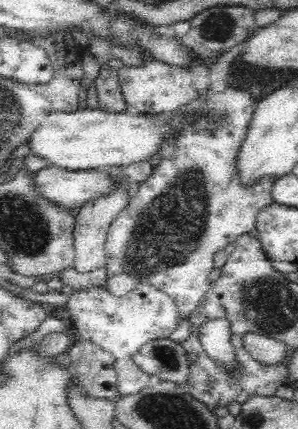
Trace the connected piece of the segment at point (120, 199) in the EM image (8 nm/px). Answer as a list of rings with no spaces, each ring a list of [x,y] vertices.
[[[107,165],[99,169],[105,172],[111,178],[113,189],[101,197],[89,199],[85,201],[79,209],[79,213],[75,216],[75,224],[73,224],[73,245],[74,245],[74,265],[73,268],[79,272],[89,272],[95,269],[106,267],[108,262],[107,252],[105,251],[105,242],[108,229],[121,214],[121,211],[127,207],[129,201],[129,179],[125,170],[125,166]]]

